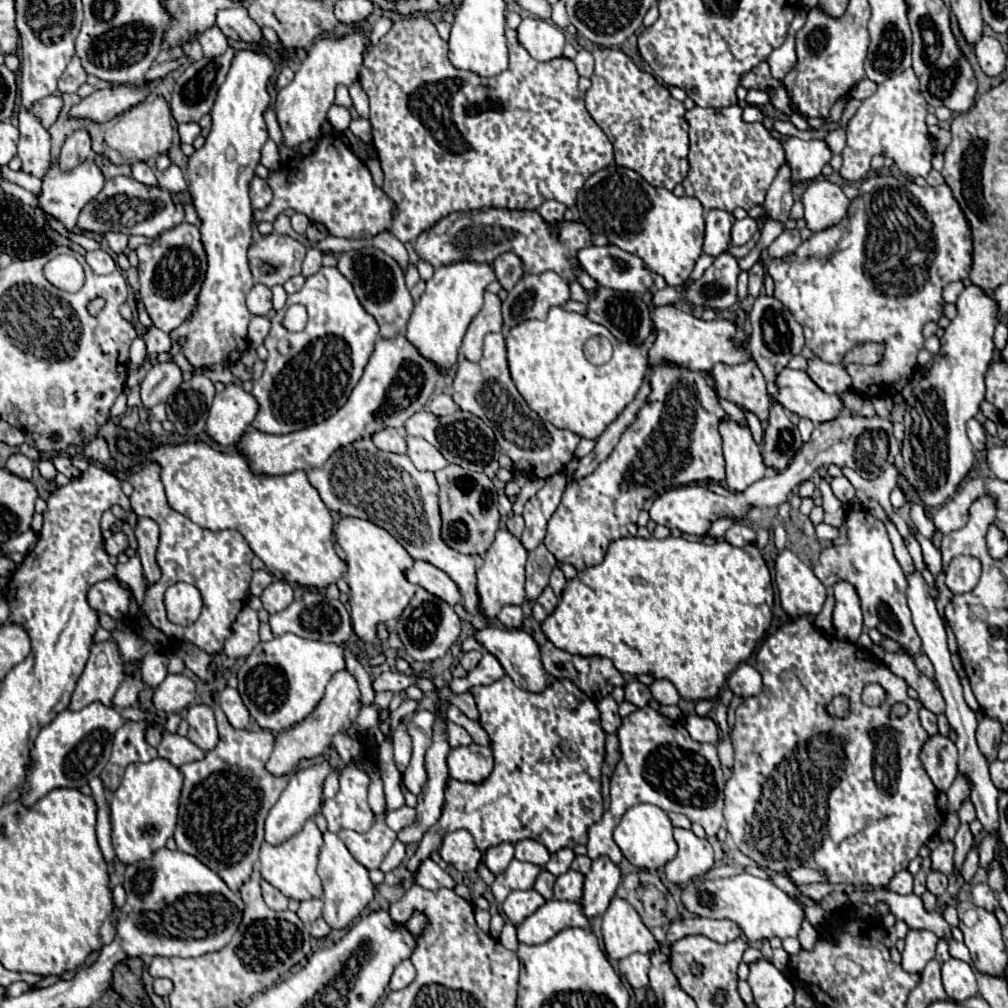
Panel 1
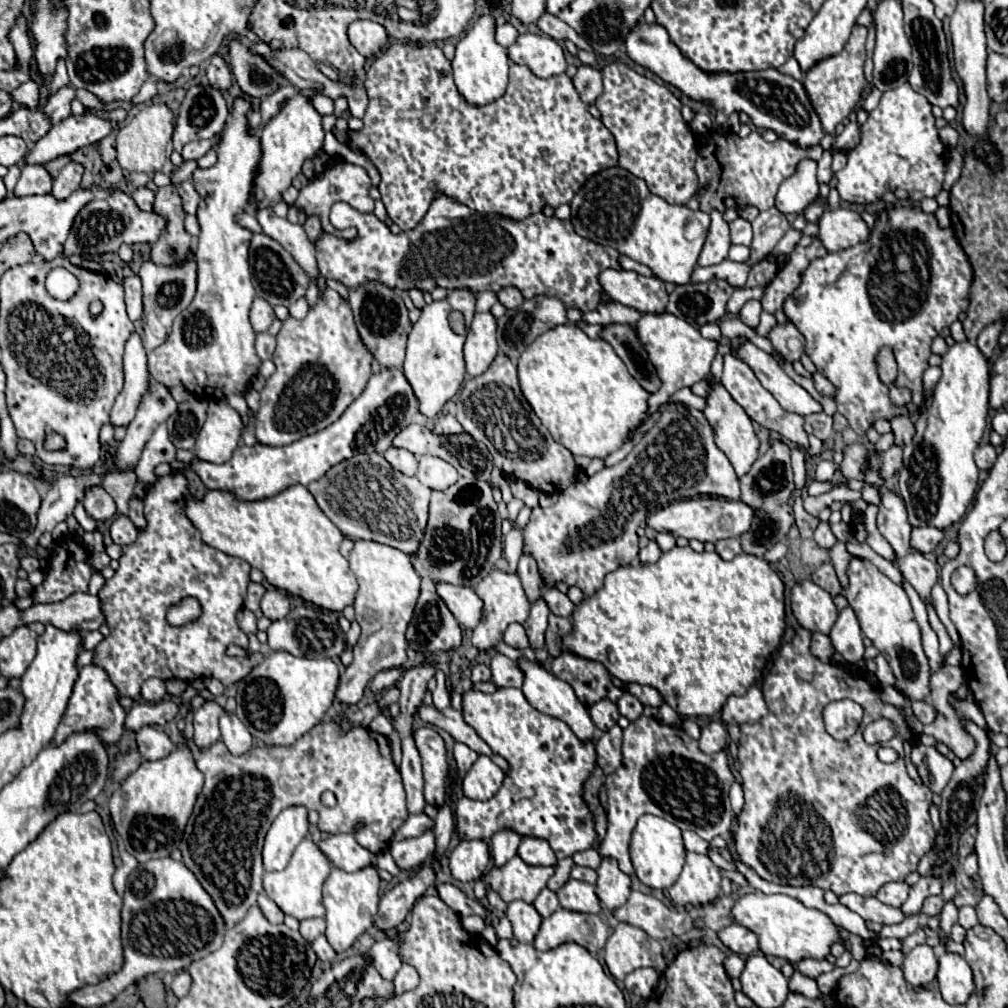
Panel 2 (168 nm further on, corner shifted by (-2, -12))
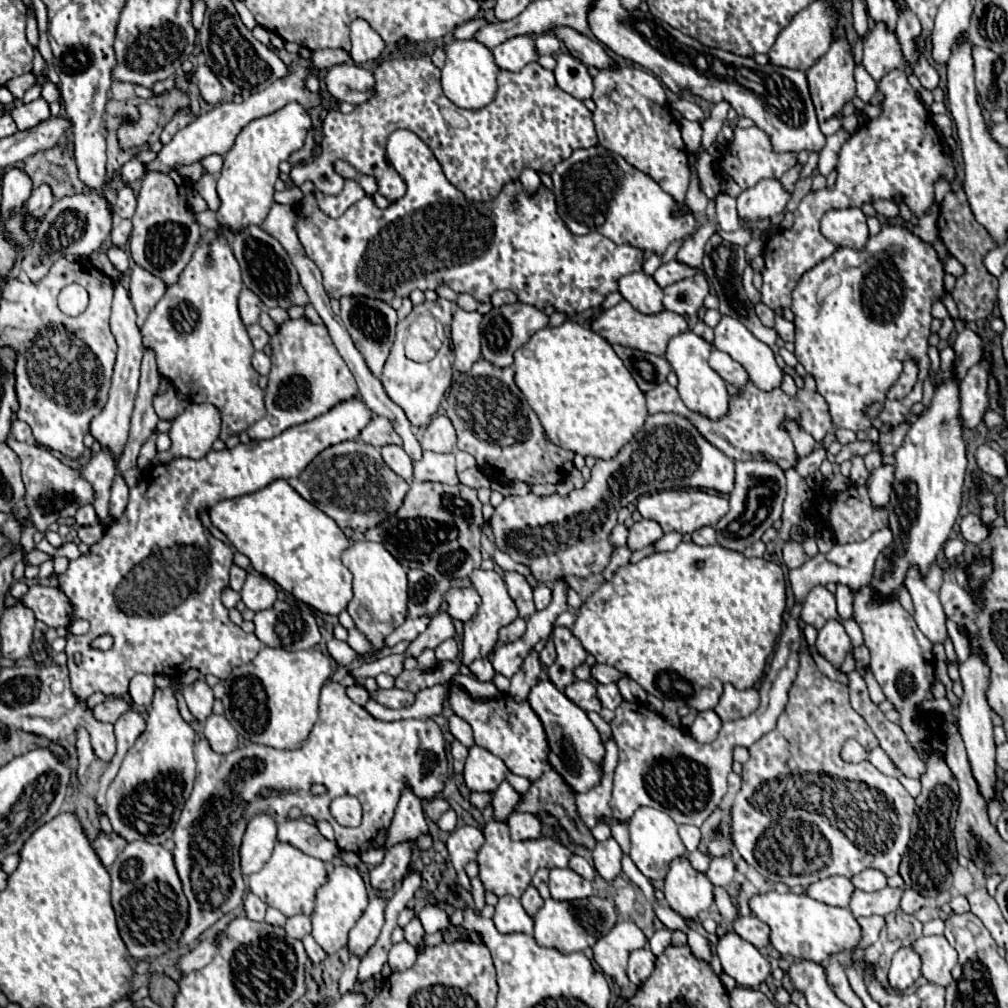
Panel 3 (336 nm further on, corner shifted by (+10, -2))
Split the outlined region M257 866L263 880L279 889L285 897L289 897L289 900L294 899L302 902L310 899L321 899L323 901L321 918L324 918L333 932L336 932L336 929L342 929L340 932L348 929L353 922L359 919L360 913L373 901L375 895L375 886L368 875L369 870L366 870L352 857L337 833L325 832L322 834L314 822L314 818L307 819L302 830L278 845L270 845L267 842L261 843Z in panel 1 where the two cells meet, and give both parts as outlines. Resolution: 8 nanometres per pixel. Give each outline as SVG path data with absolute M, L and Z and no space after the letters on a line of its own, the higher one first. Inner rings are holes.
M314 818L307 819L302 830L278 845L263 842L259 849L258 868L263 880L279 889L289 900L302 902L310 899L321 899L323 887L317 873L317 861L323 845L323 834L318 829Z
M323 833L323 845L317 861L317 873L323 887L321 918L324 918L333 932L336 932L336 929L342 929L340 932L348 929L353 922L359 919L362 910L373 901L375 886L370 881L368 872L369 870L366 870L352 857L337 833Z

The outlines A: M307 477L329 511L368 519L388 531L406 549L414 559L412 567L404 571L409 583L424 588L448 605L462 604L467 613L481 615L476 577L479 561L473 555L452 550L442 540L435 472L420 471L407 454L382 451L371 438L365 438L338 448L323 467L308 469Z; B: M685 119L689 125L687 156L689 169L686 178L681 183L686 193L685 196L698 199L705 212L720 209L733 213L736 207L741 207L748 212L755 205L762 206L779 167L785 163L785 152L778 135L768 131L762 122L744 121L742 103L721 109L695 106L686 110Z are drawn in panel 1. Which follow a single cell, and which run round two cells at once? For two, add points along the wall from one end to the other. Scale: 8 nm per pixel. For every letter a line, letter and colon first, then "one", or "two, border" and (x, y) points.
A: two, border (414, 560), (426, 560), (437, 566), (459, 590), (461, 603)
B: one

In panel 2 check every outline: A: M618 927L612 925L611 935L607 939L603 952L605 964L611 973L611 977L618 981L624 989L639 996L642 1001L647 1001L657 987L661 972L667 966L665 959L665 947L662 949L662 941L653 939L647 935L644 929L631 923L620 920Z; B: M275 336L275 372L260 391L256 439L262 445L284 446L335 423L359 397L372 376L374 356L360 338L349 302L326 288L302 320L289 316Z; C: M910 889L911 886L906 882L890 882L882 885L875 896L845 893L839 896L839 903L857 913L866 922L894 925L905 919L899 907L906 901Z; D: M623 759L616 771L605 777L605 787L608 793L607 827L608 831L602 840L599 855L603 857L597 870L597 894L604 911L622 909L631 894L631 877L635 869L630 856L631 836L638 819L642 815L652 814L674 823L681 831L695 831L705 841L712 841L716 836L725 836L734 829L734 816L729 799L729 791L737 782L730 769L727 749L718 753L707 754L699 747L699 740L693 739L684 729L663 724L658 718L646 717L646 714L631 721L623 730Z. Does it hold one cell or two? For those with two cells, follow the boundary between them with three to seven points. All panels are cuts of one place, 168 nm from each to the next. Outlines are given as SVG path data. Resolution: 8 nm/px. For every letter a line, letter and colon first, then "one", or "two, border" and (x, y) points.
A: two, border (660, 972), (651, 966), (636, 968), (621, 984)
B: one
C: two, border (875, 895), (881, 902), (898, 908)
D: two, border (603, 858), (606, 856), (613, 858), (619, 868), (629, 876)

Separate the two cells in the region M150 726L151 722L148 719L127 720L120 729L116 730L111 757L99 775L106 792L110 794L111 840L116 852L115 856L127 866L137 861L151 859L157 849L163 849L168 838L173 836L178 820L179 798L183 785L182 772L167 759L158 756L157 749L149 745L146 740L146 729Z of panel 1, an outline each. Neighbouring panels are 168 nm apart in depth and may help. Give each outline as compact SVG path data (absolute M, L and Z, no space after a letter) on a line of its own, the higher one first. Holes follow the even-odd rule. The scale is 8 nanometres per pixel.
M148 719L144 721L127 720L116 730L113 739L111 757L99 777L108 794L114 794L120 787L126 767L131 763L148 763L158 757L157 749L146 740L146 729L151 726Z
M160 756L148 763L131 763L126 767L120 787L117 787L114 794L109 795L111 840L116 852L115 856L120 862L128 866L128 864L137 863L137 861L151 859L157 849L165 847L168 838L173 836L177 825L182 785L183 776L179 768L174 767L167 759L162 759Z

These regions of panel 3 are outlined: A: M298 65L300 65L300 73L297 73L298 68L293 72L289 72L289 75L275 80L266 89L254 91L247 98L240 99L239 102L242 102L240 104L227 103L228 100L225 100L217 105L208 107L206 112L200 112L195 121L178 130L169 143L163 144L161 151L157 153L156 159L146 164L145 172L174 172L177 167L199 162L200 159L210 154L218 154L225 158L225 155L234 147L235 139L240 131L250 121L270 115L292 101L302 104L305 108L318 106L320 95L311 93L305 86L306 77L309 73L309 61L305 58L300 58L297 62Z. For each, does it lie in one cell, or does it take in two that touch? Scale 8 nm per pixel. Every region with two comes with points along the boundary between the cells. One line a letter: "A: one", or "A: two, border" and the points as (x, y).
A: one

